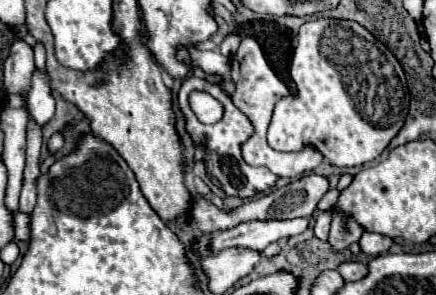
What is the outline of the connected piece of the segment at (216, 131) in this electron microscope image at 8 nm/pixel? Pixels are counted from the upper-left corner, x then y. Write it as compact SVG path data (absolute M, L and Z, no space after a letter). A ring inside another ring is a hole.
M194 75L186 77L182 87L180 87L180 93L178 93L178 103L180 103L180 109L184 111L186 115L186 127L188 131L192 133L194 141L196 143L206 143L206 155L204 155L204 163L206 163L206 171L210 175L210 179L226 193L226 195L234 195L234 197L240 197L240 199L250 199L254 197L256 193L270 193L272 187L276 185L278 177L266 169L266 167L252 167L248 165L242 155L240 155L240 145L252 135L252 125L248 121L248 117L230 101L228 95L224 95L224 91L218 87L218 85L212 85L204 79L198 79ZM192 91L204 91L208 95L212 95L214 99L218 99L222 105L224 105L224 115L220 121L212 123L212 125L204 125L198 121L198 117L194 115L194 111L190 109L190 103L188 103L188 97Z

